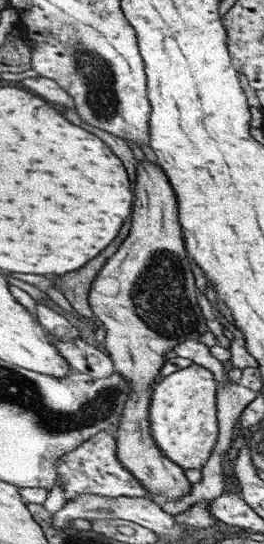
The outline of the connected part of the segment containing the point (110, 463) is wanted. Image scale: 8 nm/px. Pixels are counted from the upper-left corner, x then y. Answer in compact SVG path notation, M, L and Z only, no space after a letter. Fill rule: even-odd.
M100 430L77 445L72 451L56 460L56 479L64 493L64 503L78 495L102 495L102 497L144 497L161 505L165 499L154 497L118 460L116 460L115 436L110 430Z

